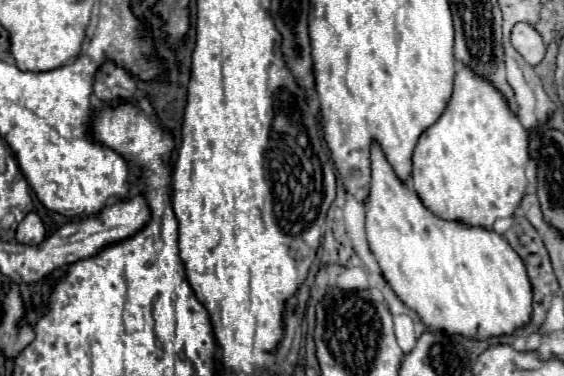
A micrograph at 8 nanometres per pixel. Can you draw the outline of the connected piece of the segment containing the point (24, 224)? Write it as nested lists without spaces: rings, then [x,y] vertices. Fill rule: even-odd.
[[[29,212],[17,226],[17,242],[39,244],[45,238],[45,226],[35,212]]]

